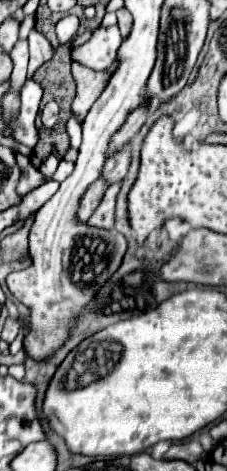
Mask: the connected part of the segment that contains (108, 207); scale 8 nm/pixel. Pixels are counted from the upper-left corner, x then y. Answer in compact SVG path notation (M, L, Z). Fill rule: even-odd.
M115 182L109 186L109 192L105 192L101 206L89 218L89 226L113 228L113 224L115 224L115 200L117 200L119 190L121 190L121 182Z

